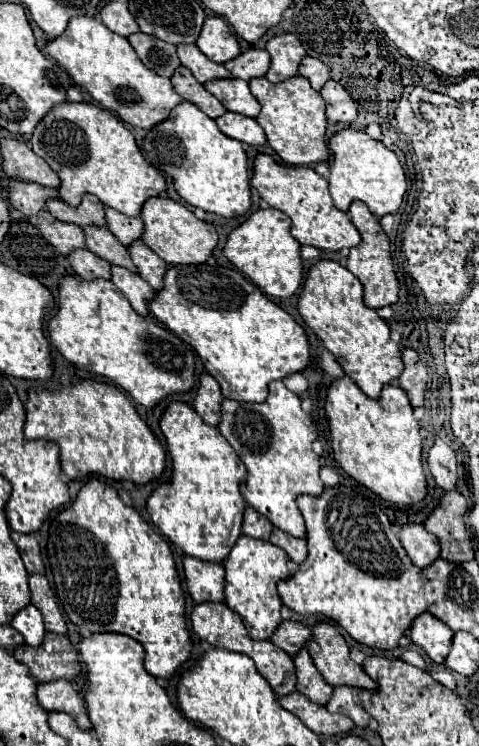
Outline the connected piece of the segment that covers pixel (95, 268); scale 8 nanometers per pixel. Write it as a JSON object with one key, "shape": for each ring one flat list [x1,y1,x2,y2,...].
{"shape":[[75,250,69,256,69,262,73,270,83,278,83,280,93,280,93,278,107,278,111,280,111,264,97,258,91,250]]}

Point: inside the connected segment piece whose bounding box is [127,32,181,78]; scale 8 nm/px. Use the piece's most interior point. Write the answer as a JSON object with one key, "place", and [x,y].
{"place":[161,57]}

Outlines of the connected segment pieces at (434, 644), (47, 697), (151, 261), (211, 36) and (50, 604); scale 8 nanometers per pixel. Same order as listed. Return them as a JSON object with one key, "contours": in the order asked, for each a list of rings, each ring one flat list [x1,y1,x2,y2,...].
{"contours":[[[425,612,419,618,415,618,411,626,411,640,413,644,421,646,435,664,445,664,453,642,453,632,449,630,449,626]],[[55,680,49,684,39,684,37,698,47,712,65,712,79,724,81,730,93,730,93,724,89,722,85,708,85,698,71,682]],[[141,240,133,242,133,246,129,246,129,254,131,254,135,266,139,268,139,276,143,280,147,280,153,286,153,290,161,290,161,278,165,276,165,270,169,268,169,264,165,260,161,260]],[[209,16,205,20,197,40,197,48,217,64,225,64,241,54,237,36,221,16]],[[29,574,29,588,31,588,31,604,43,614,45,628,49,632,65,636,67,626,65,626,65,620,55,602,55,594,49,586,49,580,41,574]]]}

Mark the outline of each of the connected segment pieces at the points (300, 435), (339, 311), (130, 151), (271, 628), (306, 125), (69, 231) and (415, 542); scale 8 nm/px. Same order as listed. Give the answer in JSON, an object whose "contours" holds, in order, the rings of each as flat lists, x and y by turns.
{"contours":[[[277,380,269,384,269,398,263,404,225,398,223,416,217,428,247,468,247,482,241,486,247,504,269,518,275,528,295,538,305,538,305,522,297,508,297,496,321,496,325,484,319,478,321,458,313,452,317,428,311,416,301,410,299,396]],[[319,260,311,270,299,298,299,314,337,358,345,374,369,396,379,398,381,388,401,376,401,348,391,340,391,330,373,308,363,304,363,286,355,274,333,260]],[[63,102,55,106,37,124,31,148,59,174,59,192,69,206,79,206,83,194,95,194,105,206,125,216,139,216,147,198,161,196,167,190,165,176,143,158,123,122,95,104]],[[239,536,229,558,223,562,227,580,225,604,243,618,243,622,249,626,249,636,253,640,269,640,281,624,283,602,277,594,277,584,291,576,287,562,289,556,281,548,249,536]],[[293,76,279,84,271,84,267,78,253,78,249,86,251,94,261,104,261,114,257,116,257,122,263,126,269,146,279,154,285,164,301,166,329,160,331,152,325,140,325,100,317,90,311,88,311,84,303,76]],[[43,212,39,216,31,216,29,222,39,228,41,236,57,248,59,254,69,256,75,248,87,248,85,246,85,234,79,226,55,220,49,212]],[[407,524,401,528,401,536,399,536,403,548,407,550,409,558,413,560,415,566,431,566,437,556,439,556,439,542,437,536,429,534,423,526,419,524]]]}

